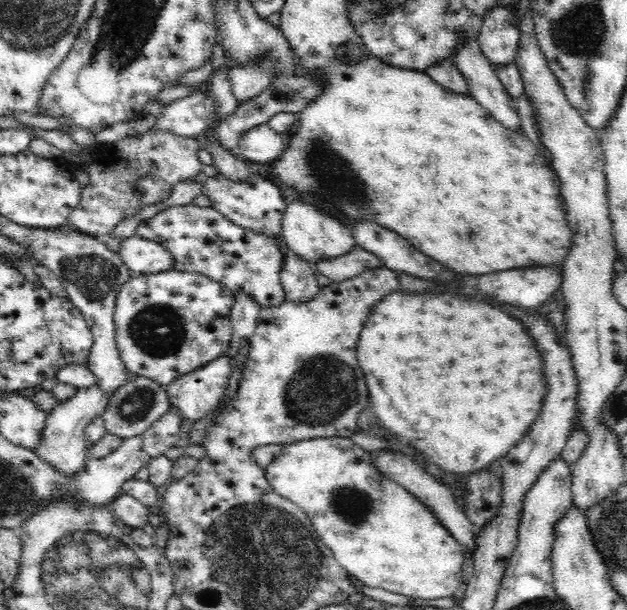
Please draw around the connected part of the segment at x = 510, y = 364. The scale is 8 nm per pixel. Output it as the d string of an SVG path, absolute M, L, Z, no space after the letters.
M393 290L371 306L357 340L355 356L365 378L368 405L372 412L391 433L411 444L412 448L421 450L453 477L451 492L456 504L465 513L467 492L462 480L485 469L493 460L504 457L524 438L541 411L546 381L539 351L531 342L527 329L515 318L487 306L485 302L455 294L407 294L405 290Z

